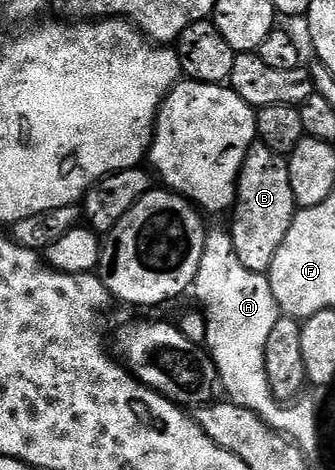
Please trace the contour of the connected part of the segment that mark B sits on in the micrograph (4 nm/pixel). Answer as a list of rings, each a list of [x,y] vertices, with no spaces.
[[[255,141],[248,149],[238,174],[238,189],[234,193],[232,208],[234,220],[228,224],[236,257],[240,257],[242,264],[252,269],[252,273],[269,272],[272,257],[276,257],[276,249],[284,245],[284,237],[288,237],[295,214],[289,162]]]

